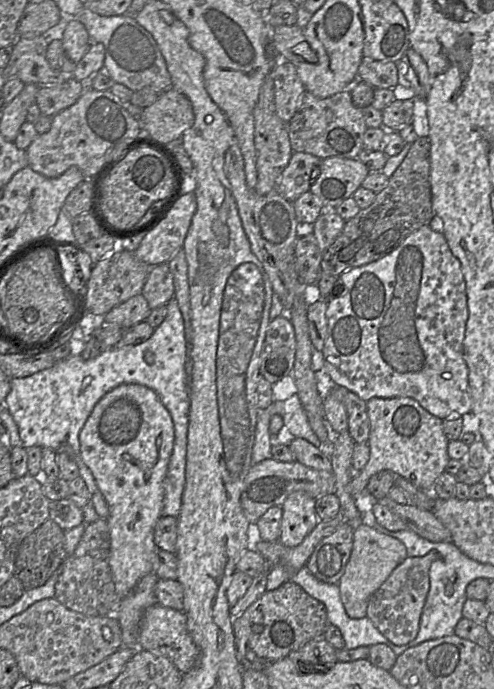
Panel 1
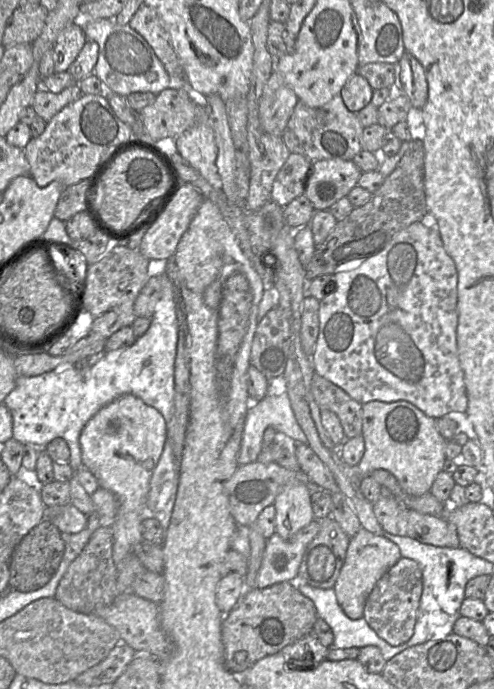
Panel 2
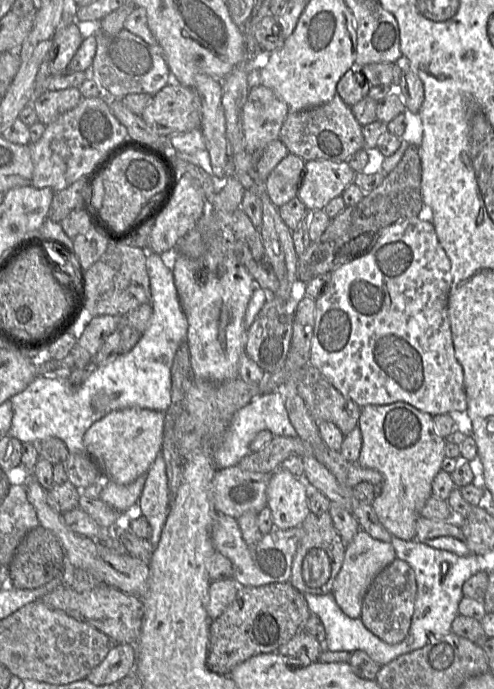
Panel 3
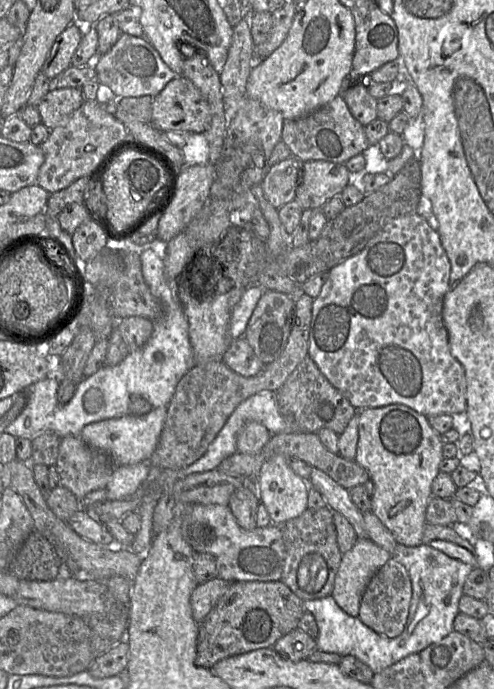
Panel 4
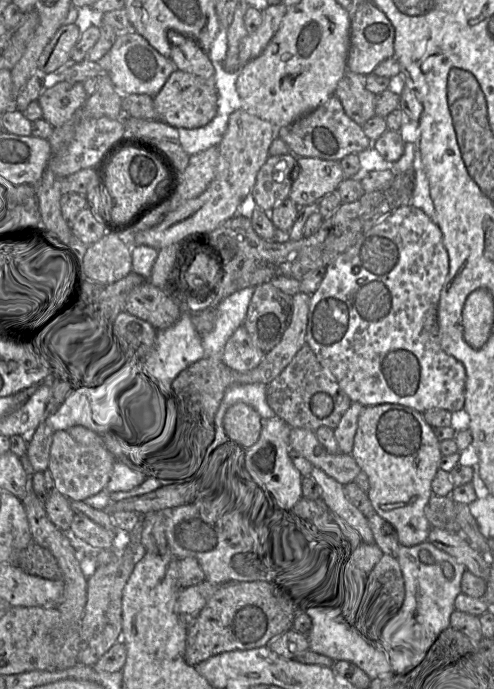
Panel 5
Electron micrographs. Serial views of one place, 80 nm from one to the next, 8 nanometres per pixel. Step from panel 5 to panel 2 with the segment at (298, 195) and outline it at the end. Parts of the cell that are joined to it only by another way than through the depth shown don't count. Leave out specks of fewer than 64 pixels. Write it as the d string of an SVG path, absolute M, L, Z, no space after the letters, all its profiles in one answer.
M352 160L313 161L304 195L313 204L315 210L328 210L358 185L361 174L362 171Z

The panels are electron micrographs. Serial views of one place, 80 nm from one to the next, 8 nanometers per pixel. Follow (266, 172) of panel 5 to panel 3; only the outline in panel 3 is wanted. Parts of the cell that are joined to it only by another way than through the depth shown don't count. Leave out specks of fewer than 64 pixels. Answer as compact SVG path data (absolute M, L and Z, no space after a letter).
M289 153L269 174L266 191L275 206L281 207L297 197L305 164L304 159Z

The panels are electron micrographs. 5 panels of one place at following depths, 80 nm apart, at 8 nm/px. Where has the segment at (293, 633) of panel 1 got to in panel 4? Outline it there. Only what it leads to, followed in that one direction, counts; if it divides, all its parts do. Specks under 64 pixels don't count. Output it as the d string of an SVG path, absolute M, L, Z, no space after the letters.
M234 581L220 597L213 609L199 623L195 664L211 669L218 661L262 648L272 648L281 637L298 628L305 612L301 600L282 581Z

